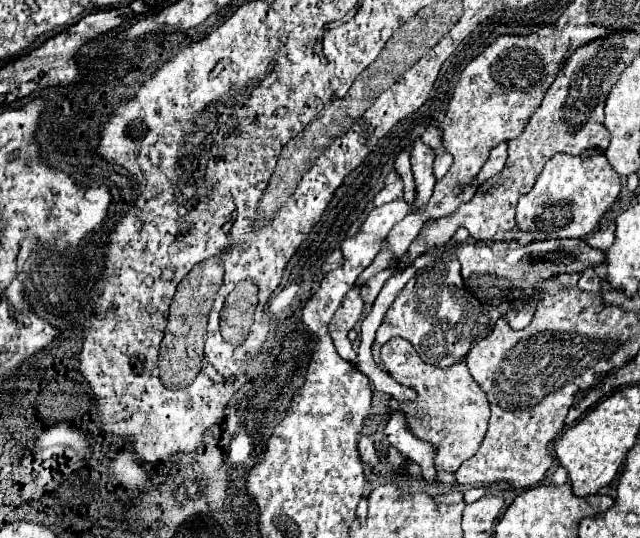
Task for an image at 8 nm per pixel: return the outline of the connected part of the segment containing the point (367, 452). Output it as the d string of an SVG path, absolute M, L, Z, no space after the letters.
M364 436L364 438L360 438L358 452L360 452L362 462L364 462L364 464L368 464L370 468L374 468L374 466L380 462L378 452L376 452L376 448L374 448L374 440L372 440L372 436Z

